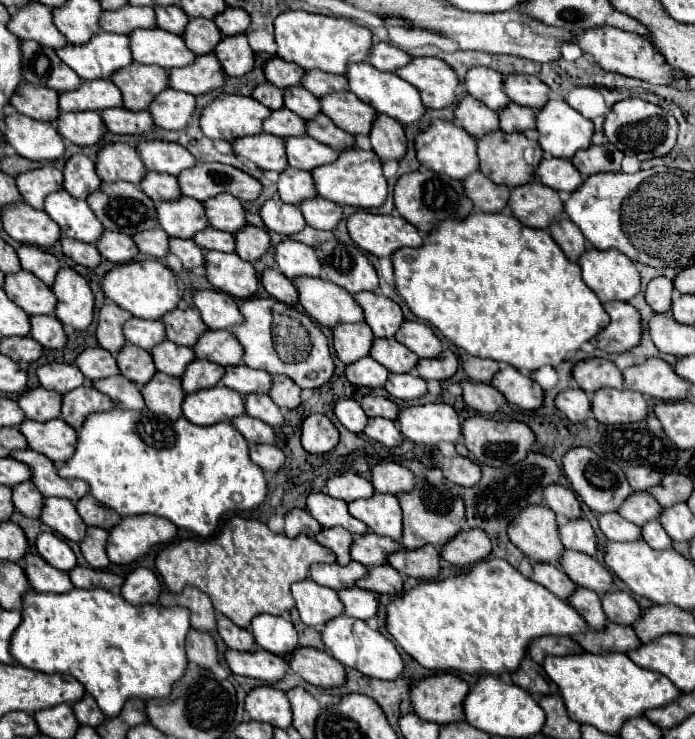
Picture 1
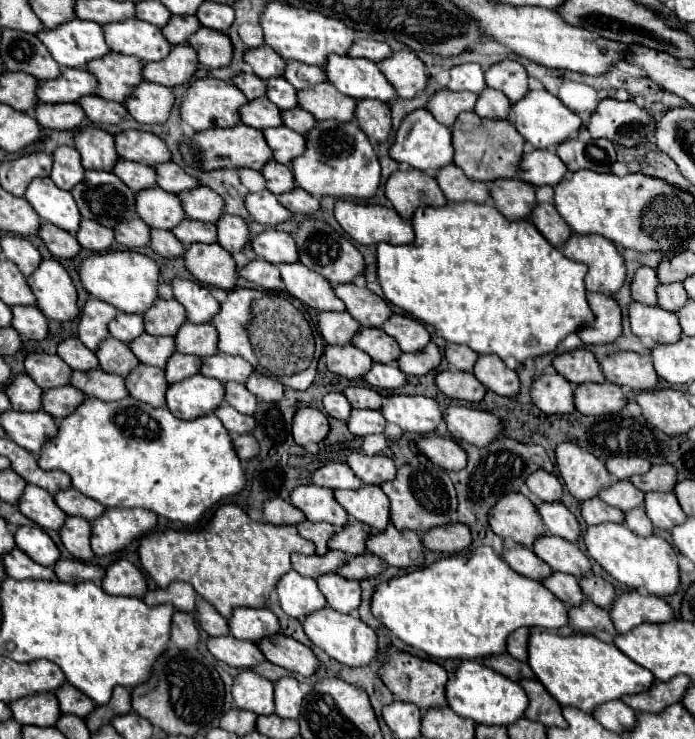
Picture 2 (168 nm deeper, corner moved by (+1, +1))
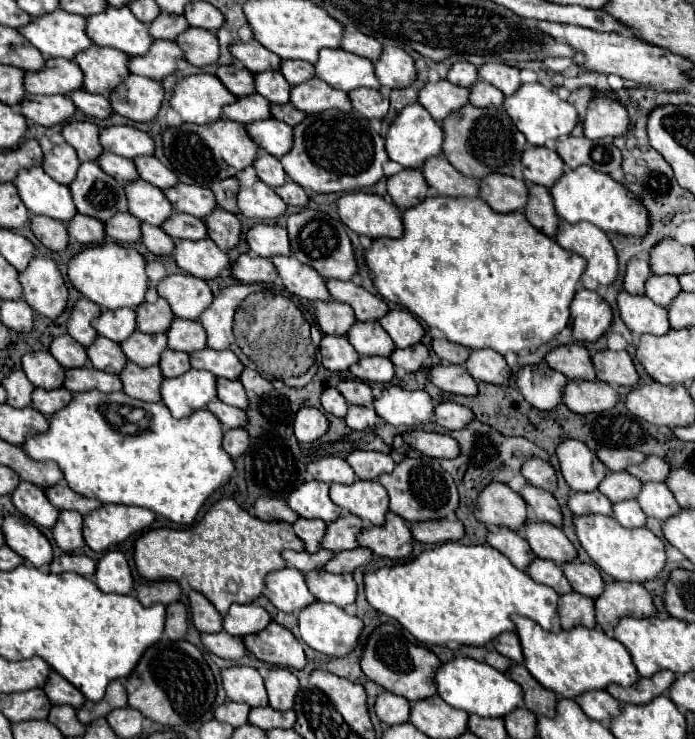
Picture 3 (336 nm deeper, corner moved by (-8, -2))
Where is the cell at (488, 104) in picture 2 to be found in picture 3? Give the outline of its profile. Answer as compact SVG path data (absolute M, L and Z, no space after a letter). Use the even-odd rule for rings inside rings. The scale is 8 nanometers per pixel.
M477 80L477 84L473 84L473 88L469 88L469 102L473 106L501 106L505 96L491 84L483 82L483 80Z

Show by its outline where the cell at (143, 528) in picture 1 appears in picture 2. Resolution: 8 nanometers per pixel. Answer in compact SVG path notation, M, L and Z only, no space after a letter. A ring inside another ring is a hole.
M106 509L100 519L92 523L92 549L98 557L112 555L128 547L132 541L140 539L144 533L152 531L158 525L158 515L144 509Z

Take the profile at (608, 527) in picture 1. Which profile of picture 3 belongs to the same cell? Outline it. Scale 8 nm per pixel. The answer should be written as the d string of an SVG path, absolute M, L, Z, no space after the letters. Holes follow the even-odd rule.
M599 490L595 492L571 492L567 506L573 514L611 514L611 502Z

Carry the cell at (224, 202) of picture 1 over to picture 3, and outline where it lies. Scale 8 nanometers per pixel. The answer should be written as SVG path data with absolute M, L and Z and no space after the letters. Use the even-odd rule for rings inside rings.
M178 182L173 188L165 188L163 194L177 212L185 212L197 218L203 218L211 214L213 208L217 208L213 192L203 186L189 186Z

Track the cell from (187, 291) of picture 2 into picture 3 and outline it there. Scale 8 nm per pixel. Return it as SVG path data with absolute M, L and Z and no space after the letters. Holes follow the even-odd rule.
M173 274L157 284L159 296L163 296L177 318L197 320L199 314L213 302L211 288L205 280L189 274Z

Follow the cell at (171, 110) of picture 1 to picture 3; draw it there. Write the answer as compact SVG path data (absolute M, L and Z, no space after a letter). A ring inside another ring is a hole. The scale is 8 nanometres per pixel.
M131 74L129 80L123 80L109 92L109 102L113 112L133 122L149 122L157 116L163 96L163 88L157 80Z

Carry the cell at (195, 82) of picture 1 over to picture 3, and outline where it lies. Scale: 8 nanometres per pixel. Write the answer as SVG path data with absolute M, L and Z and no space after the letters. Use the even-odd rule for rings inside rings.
M155 40L153 48L149 48L149 54L129 58L129 72L153 80L163 80L177 70L179 60L183 60L183 54L175 42Z

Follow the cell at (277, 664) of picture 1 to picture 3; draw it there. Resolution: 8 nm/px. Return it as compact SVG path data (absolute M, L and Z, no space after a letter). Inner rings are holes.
M219 632L219 634L201 634L201 642L203 646L227 660L239 660L241 656L247 654L243 640L237 636L229 636L227 632Z

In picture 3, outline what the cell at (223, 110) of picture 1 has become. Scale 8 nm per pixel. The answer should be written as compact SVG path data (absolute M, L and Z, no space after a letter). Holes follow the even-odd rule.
M213 74L185 76L173 86L171 108L183 118L183 122L215 122L221 118L223 106L231 104L233 94Z

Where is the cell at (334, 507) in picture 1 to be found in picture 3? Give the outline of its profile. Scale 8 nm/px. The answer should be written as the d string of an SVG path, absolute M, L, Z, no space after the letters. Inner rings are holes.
M319 480L303 482L293 492L289 492L285 502L301 518L319 518L333 522L337 520L337 516L341 516L341 508L329 498L329 484Z

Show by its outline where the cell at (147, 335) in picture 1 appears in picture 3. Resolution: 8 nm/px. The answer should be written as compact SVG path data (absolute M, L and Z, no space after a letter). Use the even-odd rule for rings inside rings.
M119 308L119 310L101 310L101 314L93 320L93 328L97 334L113 340L123 342L135 332L135 312L131 308Z

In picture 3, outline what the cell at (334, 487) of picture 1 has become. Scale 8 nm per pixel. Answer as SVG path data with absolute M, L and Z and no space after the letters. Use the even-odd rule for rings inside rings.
M323 456L311 464L307 464L307 472L321 482L341 482L341 484L353 484L357 480L353 468L339 456Z

